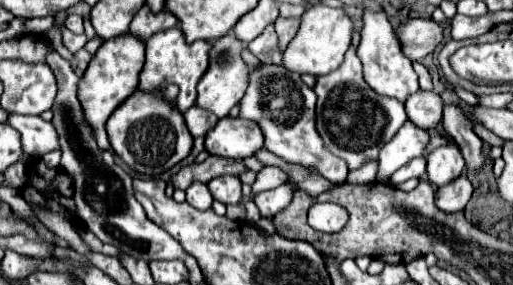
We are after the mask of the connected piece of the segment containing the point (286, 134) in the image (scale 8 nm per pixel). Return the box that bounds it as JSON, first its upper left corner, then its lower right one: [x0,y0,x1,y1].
[241,64,347,184]

